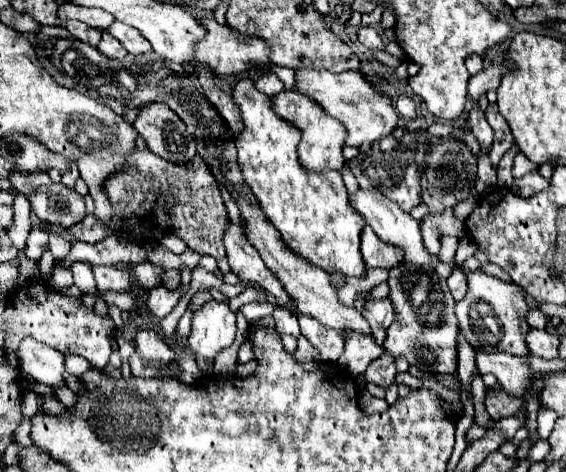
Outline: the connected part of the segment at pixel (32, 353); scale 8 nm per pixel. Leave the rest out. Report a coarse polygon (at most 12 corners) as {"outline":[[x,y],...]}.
{"outline":[[24,338],[22,374],[52,388],[66,386],[62,352]]}

